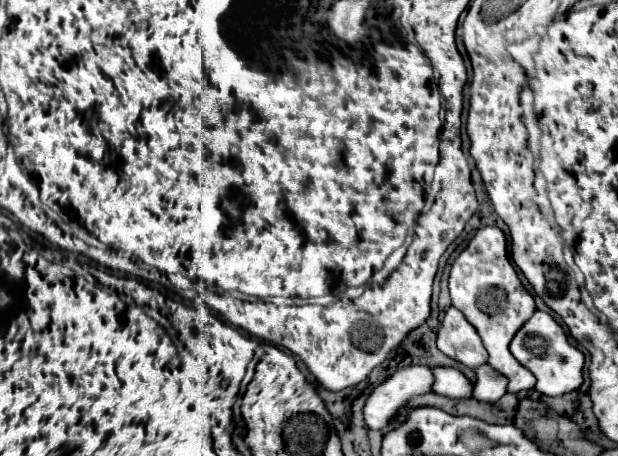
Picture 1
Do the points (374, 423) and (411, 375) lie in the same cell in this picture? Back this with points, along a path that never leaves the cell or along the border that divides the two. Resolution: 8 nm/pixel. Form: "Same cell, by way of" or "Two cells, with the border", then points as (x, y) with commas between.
Same cell, by way of (398, 398)

